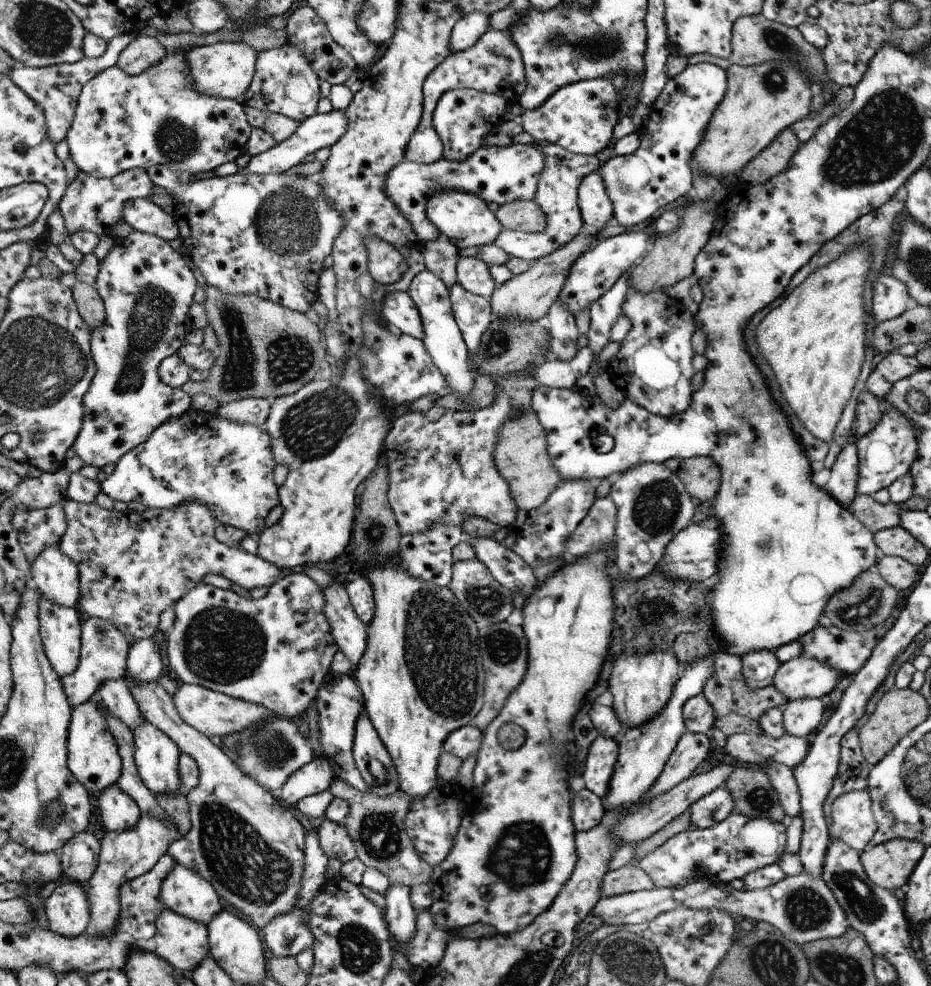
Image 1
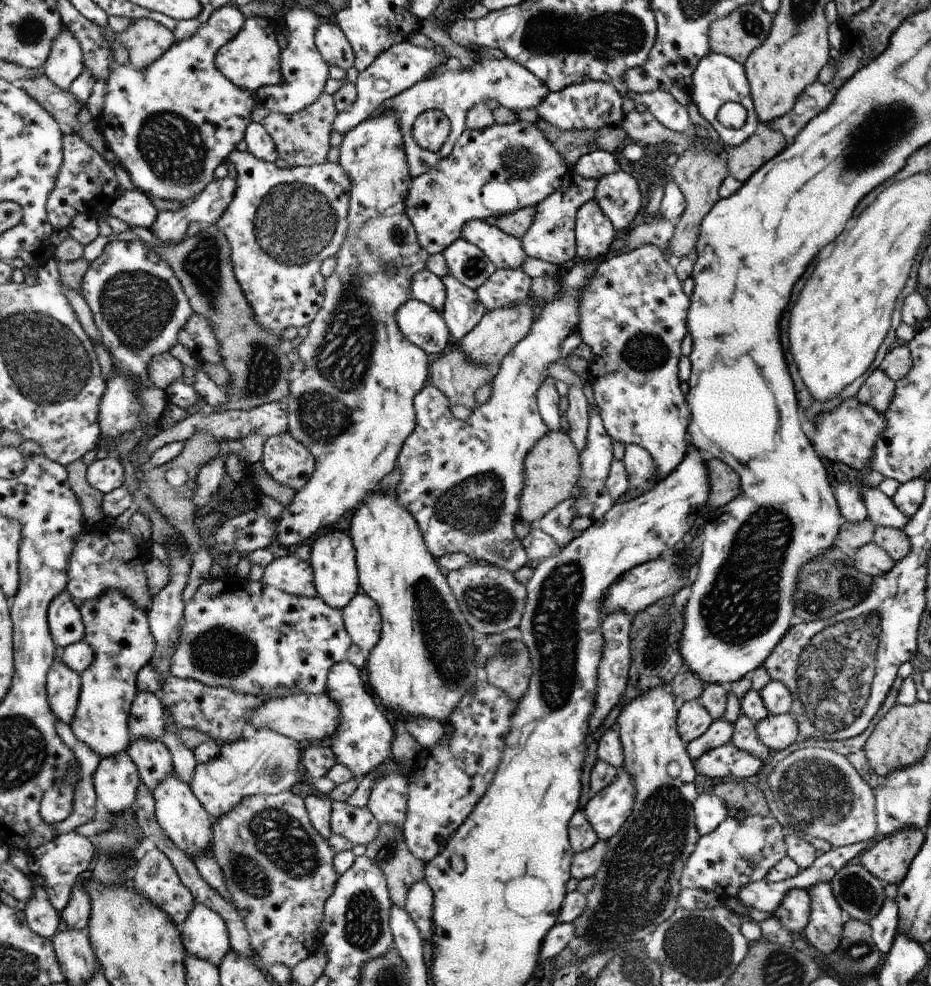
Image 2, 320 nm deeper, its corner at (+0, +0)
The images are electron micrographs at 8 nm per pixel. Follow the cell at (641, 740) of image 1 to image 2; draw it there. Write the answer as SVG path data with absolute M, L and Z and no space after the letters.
M621 768L618 779L586 803L584 816L600 841L611 839L623 827L634 810L637 796L634 777Z

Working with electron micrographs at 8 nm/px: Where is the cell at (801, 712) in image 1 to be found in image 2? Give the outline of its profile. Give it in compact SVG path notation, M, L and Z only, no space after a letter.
M790 713L776 716L768 714L755 722L755 733L770 751L779 751L798 740L799 724Z

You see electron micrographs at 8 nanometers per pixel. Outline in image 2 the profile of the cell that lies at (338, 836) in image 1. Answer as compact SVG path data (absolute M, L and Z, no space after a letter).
M333 801L331 806L331 832L342 834L354 845L371 843L379 834L379 821L367 806L356 808L348 801Z

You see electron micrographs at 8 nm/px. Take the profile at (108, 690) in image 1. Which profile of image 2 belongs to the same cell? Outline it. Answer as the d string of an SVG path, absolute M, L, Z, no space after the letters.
M160 740L132 741L127 753L133 758L142 784L146 785L150 792L174 772L171 752Z

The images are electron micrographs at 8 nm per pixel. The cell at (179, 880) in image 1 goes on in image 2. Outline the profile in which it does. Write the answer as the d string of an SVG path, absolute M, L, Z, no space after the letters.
M196 903L180 926L183 945L188 954L219 966L231 951L227 923L216 911Z

